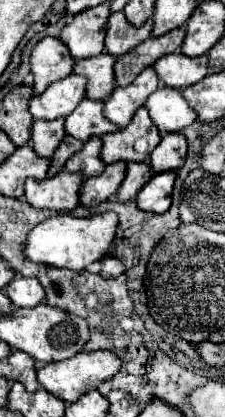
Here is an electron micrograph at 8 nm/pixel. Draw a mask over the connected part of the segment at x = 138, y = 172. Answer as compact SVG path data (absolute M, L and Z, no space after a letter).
M132 162L132 164L128 164L128 168L126 168L126 178L124 178L124 182L120 184L120 188L118 188L118 192L116 192L116 200L118 202L128 202L128 200L134 200L136 198L136 194L140 192L140 188L152 178L152 168L150 168L150 164L146 164L146 162Z

